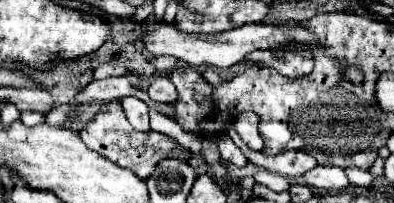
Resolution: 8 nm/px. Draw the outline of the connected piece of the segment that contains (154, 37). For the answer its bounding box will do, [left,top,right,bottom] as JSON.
[142,22,314,70]

